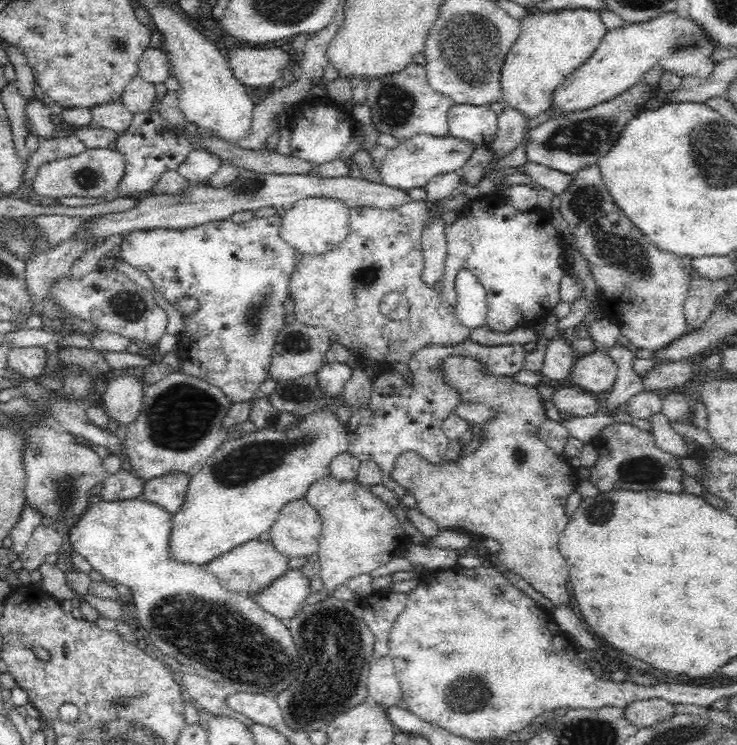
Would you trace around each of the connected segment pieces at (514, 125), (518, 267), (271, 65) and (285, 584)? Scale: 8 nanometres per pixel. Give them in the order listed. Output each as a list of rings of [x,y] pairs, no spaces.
[[[505,105],[502,112],[497,116],[497,128],[494,140],[488,144],[488,149],[494,157],[483,168],[482,178],[488,176],[490,170],[494,170],[496,163],[507,155],[510,155],[523,144],[528,130],[530,130],[528,127],[529,119],[531,118],[527,118],[521,112]]]
[[[483,196],[476,202],[470,202],[460,211],[456,222],[446,226],[447,255],[445,256],[444,272],[442,274],[441,297],[451,306],[456,306],[456,289],[454,276],[460,268],[470,270],[486,289],[487,324],[491,330],[509,332],[512,328],[530,329],[538,324],[538,320],[546,320],[558,308],[559,285],[562,276],[561,253],[566,241],[550,223],[551,212],[543,208],[518,211],[510,203],[496,196]]]
[[[280,47],[229,48],[228,64],[234,77],[247,88],[271,87],[282,72],[291,67],[295,56]]]
[[[290,569],[261,592],[254,592],[250,598],[276,618],[292,618],[308,596],[310,581],[300,569]]]

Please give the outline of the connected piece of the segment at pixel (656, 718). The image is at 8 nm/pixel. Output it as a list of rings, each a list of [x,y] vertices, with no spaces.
[[[662,699],[641,700],[625,708],[625,717],[638,728],[650,728],[677,715],[675,705]]]

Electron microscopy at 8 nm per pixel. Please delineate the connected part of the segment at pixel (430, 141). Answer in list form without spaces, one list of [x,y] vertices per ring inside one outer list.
[[[416,135],[410,139],[402,139],[398,146],[390,149],[386,157],[379,163],[381,183],[395,189],[410,190],[422,188],[430,178],[449,172],[458,172],[472,156],[476,145],[451,136]]]

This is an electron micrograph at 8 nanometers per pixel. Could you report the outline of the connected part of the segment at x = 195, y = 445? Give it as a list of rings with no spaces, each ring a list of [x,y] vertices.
[[[176,372],[168,374],[153,386],[146,385],[141,414],[129,425],[123,442],[133,474],[148,480],[175,472],[186,473],[189,477],[197,473],[216,452],[216,448],[230,439],[227,430],[223,428],[223,419],[227,416],[230,405],[225,394],[216,386]]]

